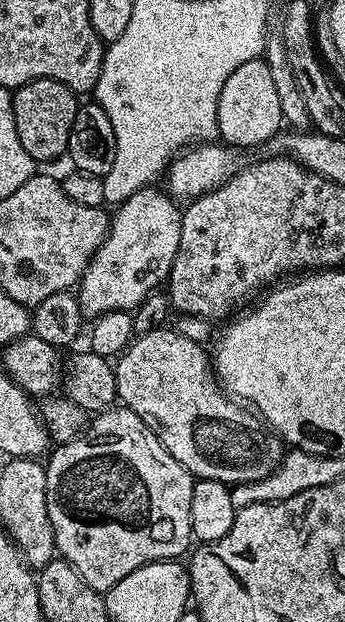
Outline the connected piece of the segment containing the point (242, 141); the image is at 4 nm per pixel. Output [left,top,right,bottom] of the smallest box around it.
[216,59,284,150]

